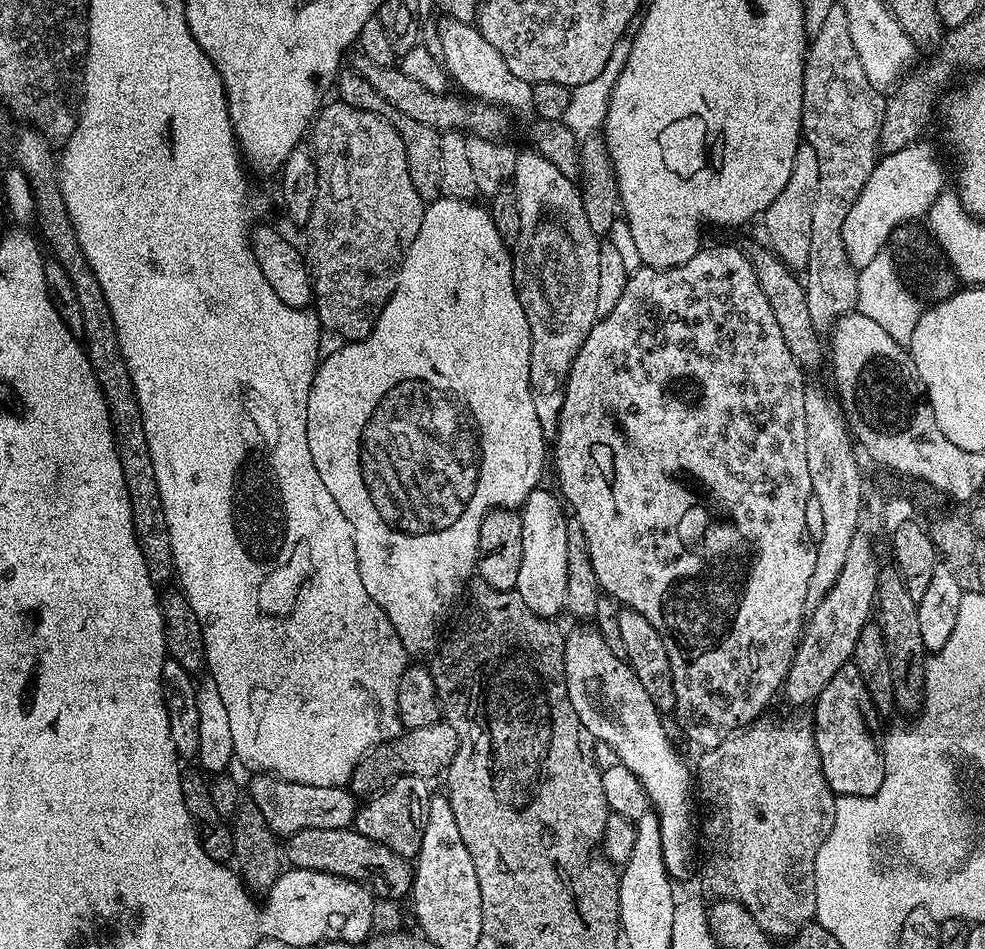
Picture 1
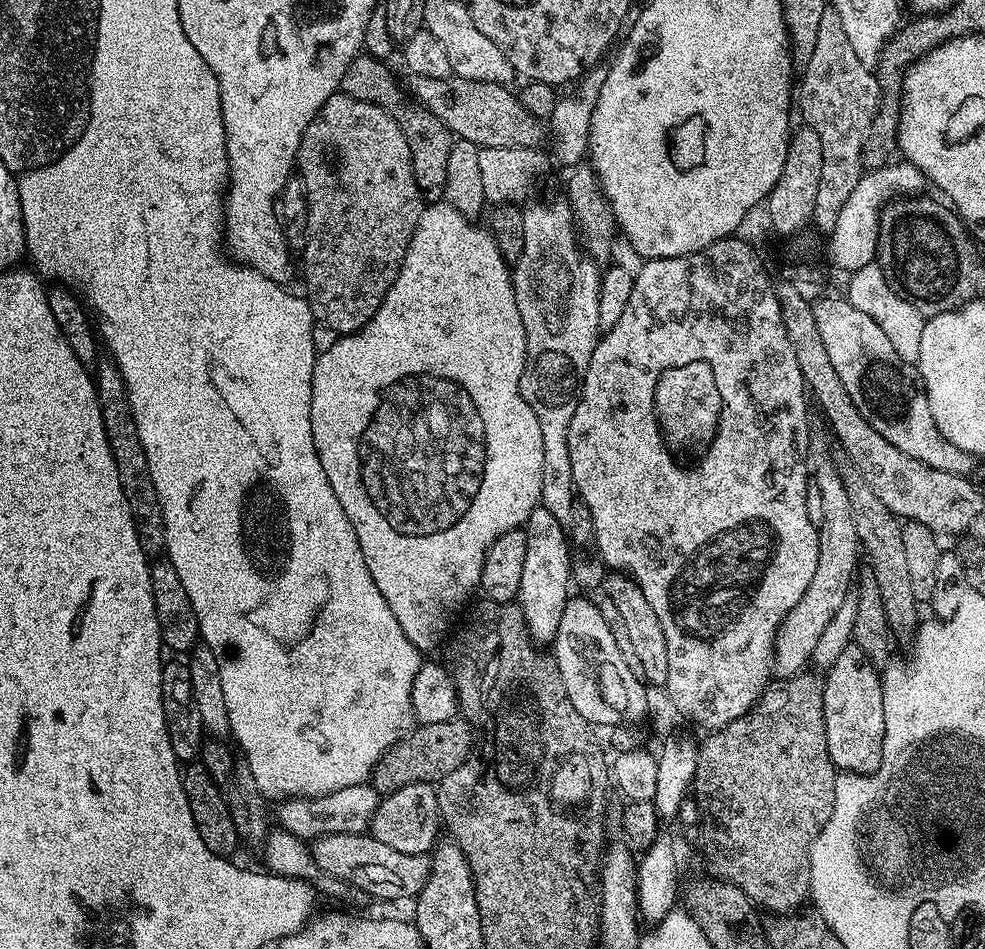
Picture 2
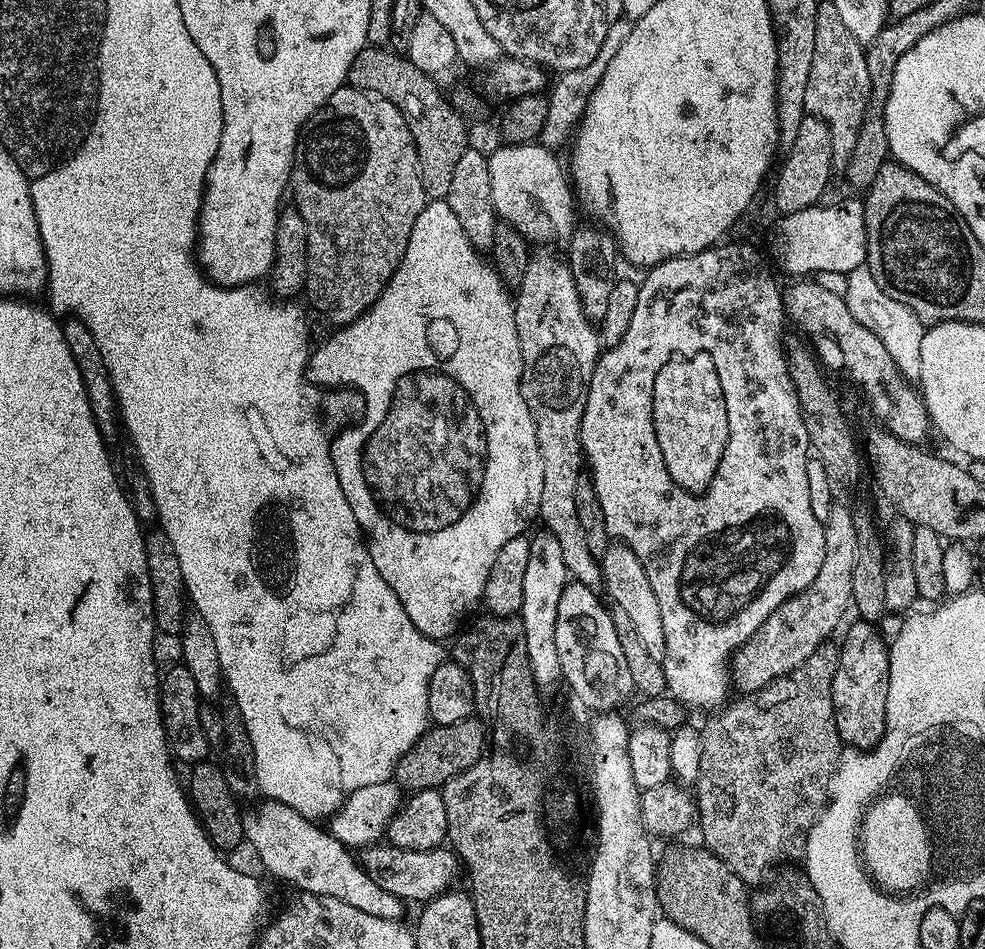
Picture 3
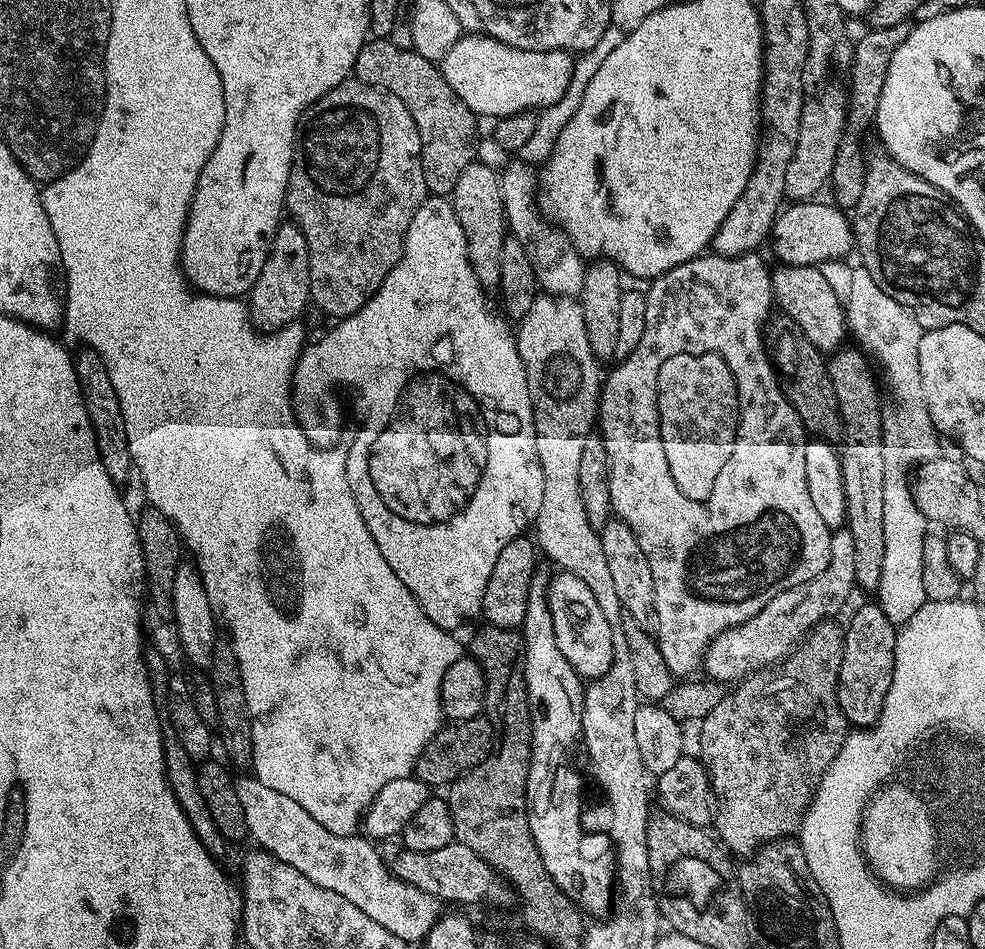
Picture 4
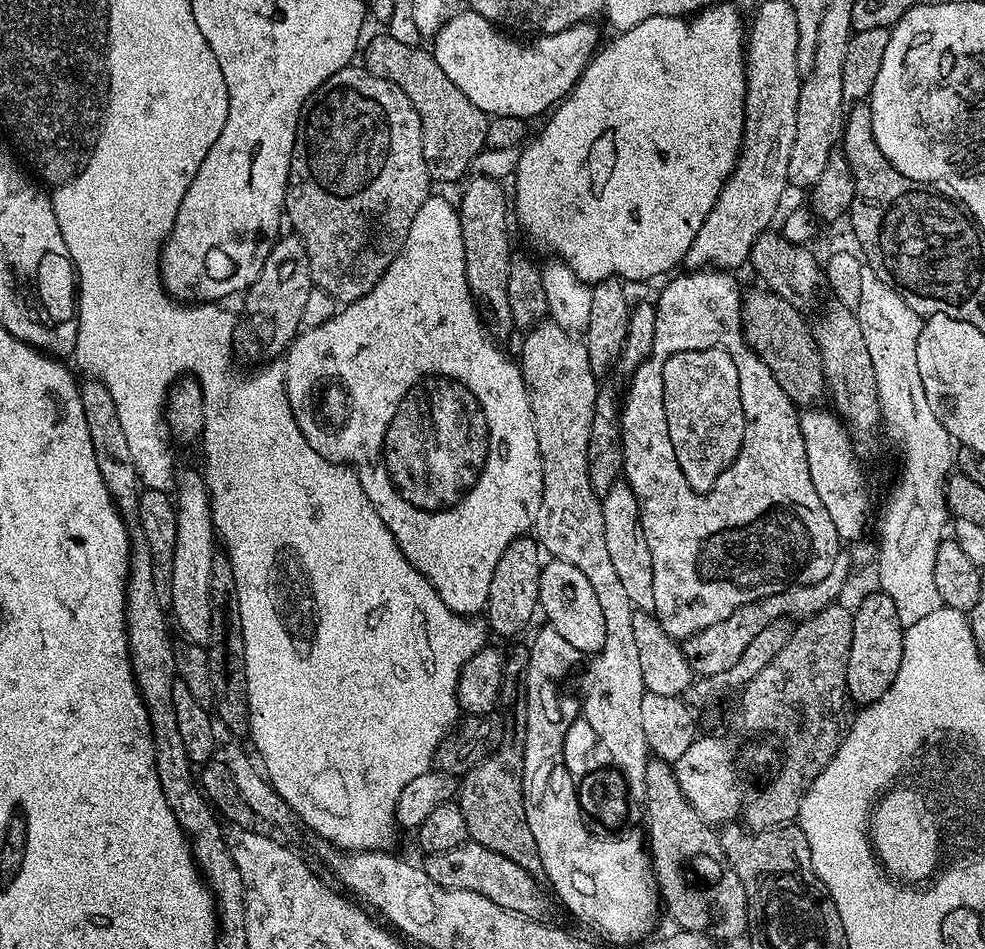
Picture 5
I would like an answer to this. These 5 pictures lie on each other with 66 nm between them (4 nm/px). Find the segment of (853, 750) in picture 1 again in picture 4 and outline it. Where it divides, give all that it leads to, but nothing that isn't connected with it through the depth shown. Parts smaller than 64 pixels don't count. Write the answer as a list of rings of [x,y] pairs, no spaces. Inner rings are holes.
[[[879,603],[864,604],[844,628],[842,670],[838,682],[838,702],[849,725],[863,730],[872,727],[882,714],[890,682],[894,678],[897,625],[881,610]]]

